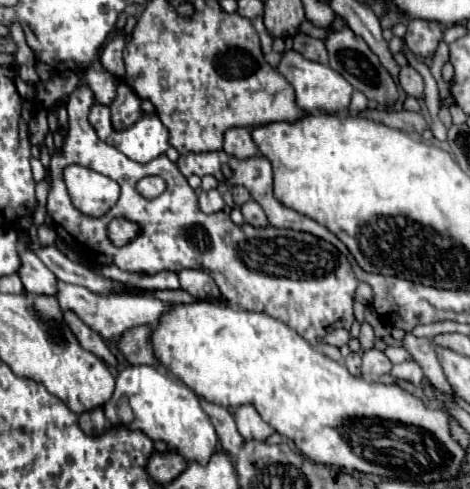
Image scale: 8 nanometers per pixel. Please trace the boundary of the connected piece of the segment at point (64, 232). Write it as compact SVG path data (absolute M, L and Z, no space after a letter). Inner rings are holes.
M87 85L77 87L69 99L67 99L67 109L69 109L69 131L65 135L63 141L63 149L55 151L51 155L51 189L49 189L49 197L47 197L47 213L51 215L53 223L55 223L55 231L57 235L69 245L69 235L71 241L75 241L75 249L79 253L85 253L95 265L117 265L123 271L129 273L145 273L145 275L155 275L161 271L175 271L179 273L181 269L203 269L211 275L211 279L217 283L221 295L229 301L229 305L235 309L245 309L245 311L259 311L259 313L267 313L279 321L283 321L287 327L291 327L293 331L297 331L305 341L309 343L317 343L319 337L323 337L327 333L327 327L337 325L351 329L353 323L353 297L355 297L355 289L357 289L357 279L353 275L353 269L347 261L347 257L343 253L337 251L335 245L311 235L311 233L303 233L303 231L293 231L293 229L277 229L277 227L253 227L247 225L247 229L255 229L255 255L243 255L241 247L247 243L247 235L243 233L243 229L239 225L235 225L231 221L231 229L229 229L229 213L225 211L217 211L213 215L205 215L199 209L199 201L197 201L197 193L189 187L187 179L181 175L181 171L175 167L175 163L171 163L167 157L157 157L149 163L137 163L131 161L129 157L125 157L119 149L109 147L107 143L103 143L95 129L89 123L89 109L93 107L95 97L93 91ZM67 165L81 165L87 169L93 169L105 177L111 177L113 181L119 183L121 187L121 197L119 201L111 207L111 211L99 219L87 217L83 213L79 213L77 209L73 209L71 199L67 195L67 189L63 185L61 179L61 171ZM145 175L159 175L165 179L167 189L155 197L155 199L143 199L137 191L135 191L135 183L145 177ZM113 217L125 217L127 221L133 221L141 227L141 233L129 241L123 247L117 247L111 243L109 233L107 233L107 223Z

